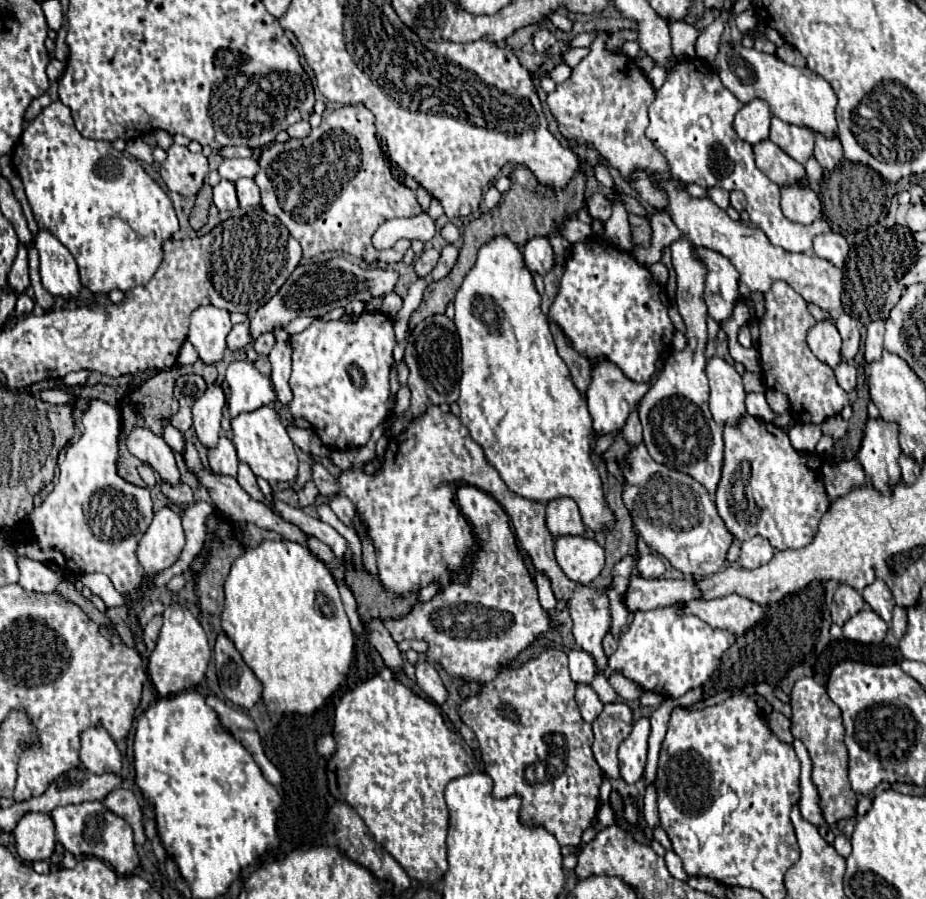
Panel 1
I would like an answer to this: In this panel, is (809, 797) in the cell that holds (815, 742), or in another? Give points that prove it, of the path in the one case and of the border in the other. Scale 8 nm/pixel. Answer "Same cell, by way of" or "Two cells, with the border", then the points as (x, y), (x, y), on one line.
Two cells, with the border (795, 739), (803, 743), (811, 758), (811, 781), (815, 784), (818, 791), (820, 810), (823, 812), (826, 825)

